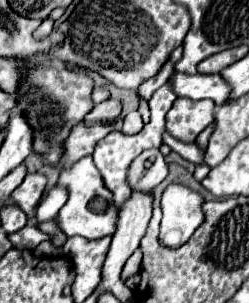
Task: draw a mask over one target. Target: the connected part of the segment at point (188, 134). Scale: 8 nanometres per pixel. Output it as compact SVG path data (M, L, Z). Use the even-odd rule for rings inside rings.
M178 98L170 112L166 114L166 132L182 142L194 142L196 136L214 122L212 100L190 100Z

